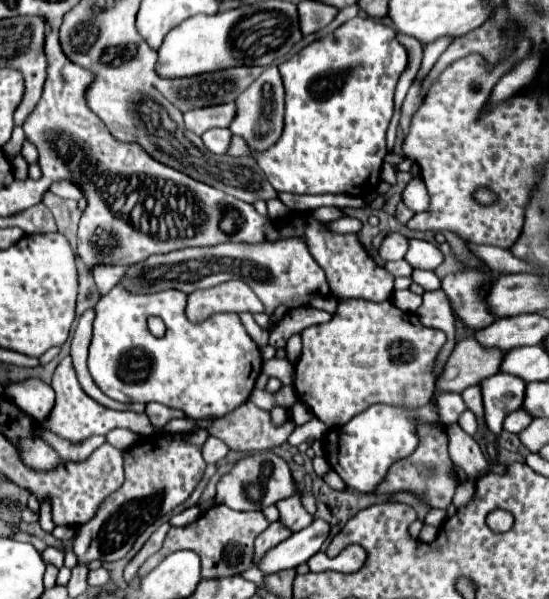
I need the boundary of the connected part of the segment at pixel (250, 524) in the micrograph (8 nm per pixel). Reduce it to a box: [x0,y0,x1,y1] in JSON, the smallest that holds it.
[139,505,269,579]

